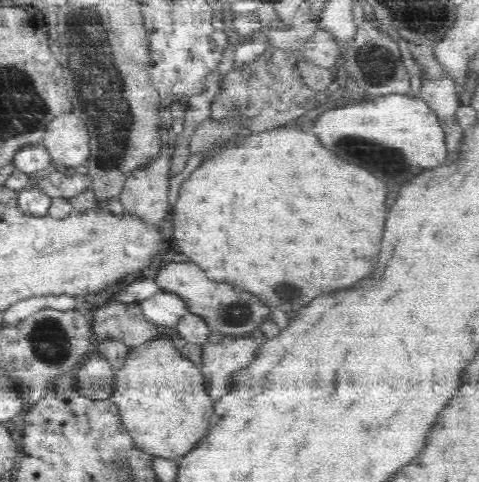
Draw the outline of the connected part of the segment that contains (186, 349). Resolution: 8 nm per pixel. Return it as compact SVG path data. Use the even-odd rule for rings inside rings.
M114 300L100 305L94 310L91 327L93 331L92 340L97 345L110 340L118 340L131 349L147 341L168 340L182 357L190 360L192 363L196 363L196 365L200 365L200 346L186 341L175 329L169 330L150 323L144 318L142 310L138 308L136 303L130 304Z

